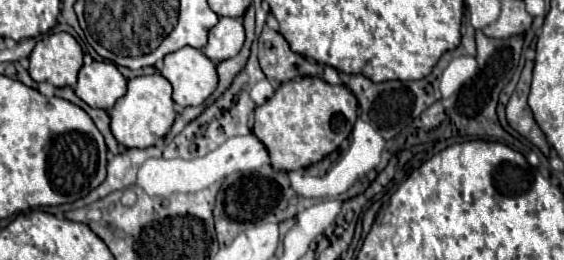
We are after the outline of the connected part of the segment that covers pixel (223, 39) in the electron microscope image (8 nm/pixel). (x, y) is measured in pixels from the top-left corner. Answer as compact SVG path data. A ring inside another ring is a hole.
M220 17L220 21L210 29L204 55L218 65L220 61L234 57L242 45L244 45L242 21L232 17Z

